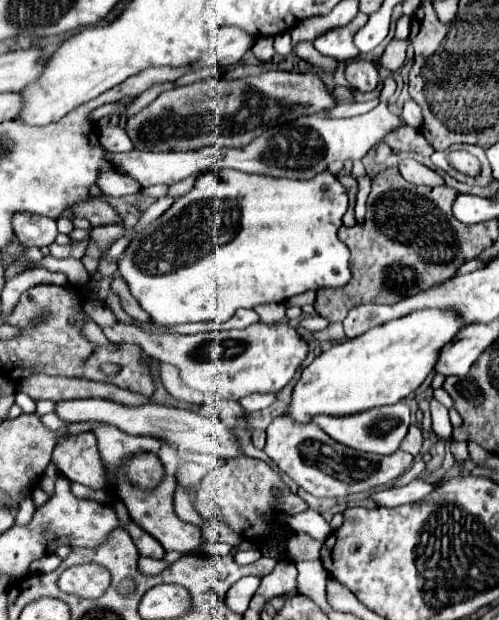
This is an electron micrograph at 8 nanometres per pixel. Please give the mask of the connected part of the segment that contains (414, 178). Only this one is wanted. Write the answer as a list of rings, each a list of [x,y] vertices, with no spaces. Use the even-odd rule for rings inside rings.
[[[406,158],[406,164],[402,164],[402,168],[398,168],[398,170],[400,170],[402,178],[408,180],[410,184],[418,184],[418,186],[442,186],[444,184],[444,178],[440,174],[422,166],[416,160]]]

